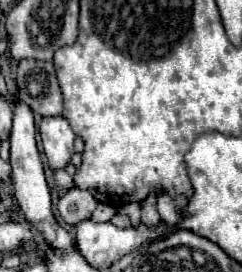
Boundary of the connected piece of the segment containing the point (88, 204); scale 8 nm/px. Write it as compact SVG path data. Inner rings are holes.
M72 188L72 190L68 190L60 198L58 212L64 218L64 222L68 222L68 224L74 226L74 224L90 218L90 214L94 212L96 206L98 206L98 200L88 190Z

